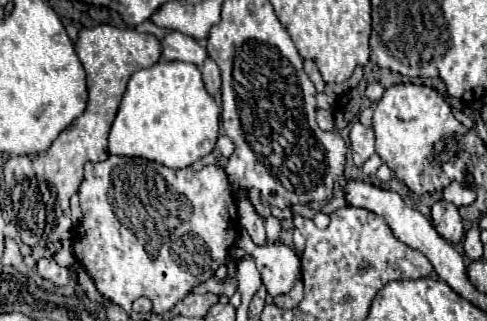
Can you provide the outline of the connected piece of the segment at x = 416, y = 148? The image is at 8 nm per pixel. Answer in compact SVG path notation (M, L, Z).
M396 84L386 88L382 98L374 108L374 132L376 132L376 152L384 164L400 178L412 192L422 192L420 174L424 170L424 160L432 152L432 146L442 136L454 136L464 126L454 118L452 108L446 100L430 86L416 84Z

